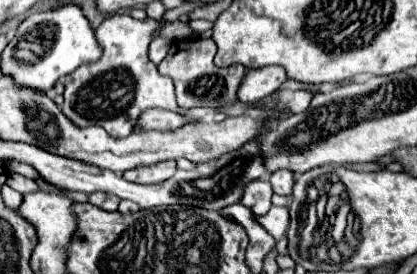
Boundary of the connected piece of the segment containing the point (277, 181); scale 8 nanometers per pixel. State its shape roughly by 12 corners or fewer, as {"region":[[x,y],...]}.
{"region":[[277,170],[267,180],[275,194],[291,196],[293,174]]}

